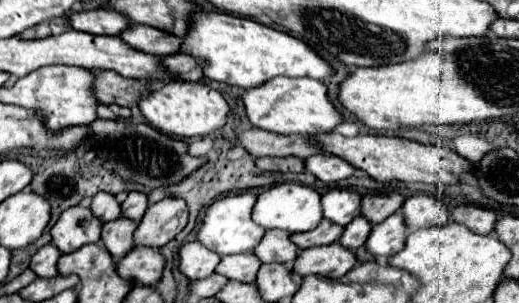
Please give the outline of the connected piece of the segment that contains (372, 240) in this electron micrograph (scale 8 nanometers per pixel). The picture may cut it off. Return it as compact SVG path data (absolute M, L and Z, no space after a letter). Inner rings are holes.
M396 212L388 216L384 222L372 226L370 236L366 240L366 252L372 256L390 258L400 252L406 240L406 224L402 224L402 214Z

